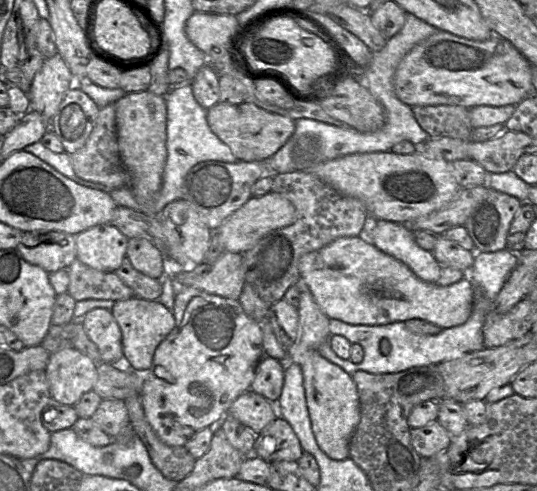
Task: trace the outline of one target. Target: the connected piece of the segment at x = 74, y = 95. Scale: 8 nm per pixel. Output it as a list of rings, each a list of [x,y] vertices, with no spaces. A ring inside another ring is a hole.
[[[74,85],[66,93],[50,121],[50,130],[61,141],[64,152],[72,155],[85,145],[95,125],[99,109],[78,85]]]

